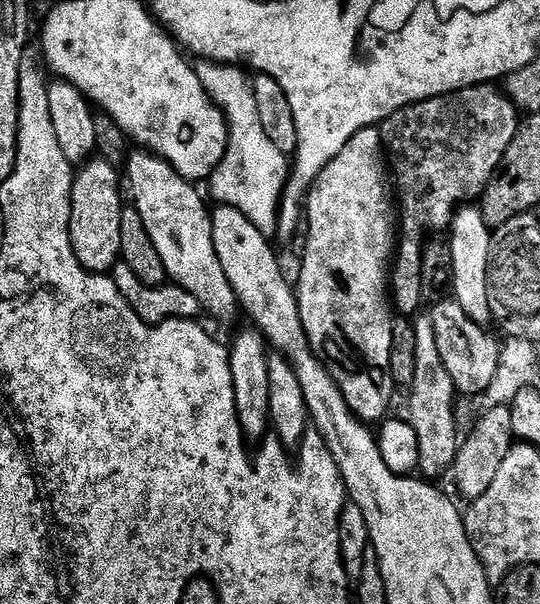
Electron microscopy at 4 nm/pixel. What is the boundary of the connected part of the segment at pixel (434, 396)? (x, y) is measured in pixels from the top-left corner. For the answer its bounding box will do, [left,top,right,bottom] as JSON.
[407,313,459,481]

